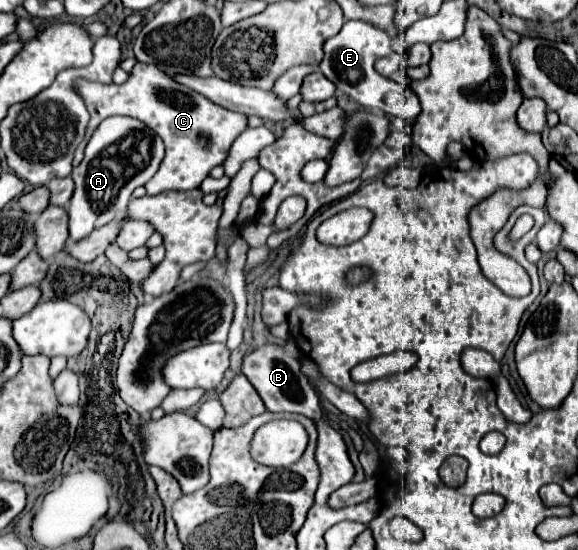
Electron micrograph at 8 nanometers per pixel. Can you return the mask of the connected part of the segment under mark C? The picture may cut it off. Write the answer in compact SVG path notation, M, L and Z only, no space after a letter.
M136 63L134 69L130 71L126 83L122 83L122 85L114 85L114 83L78 85L78 91L82 93L92 117L86 127L84 141L74 151L74 165L80 165L86 141L92 137L94 129L106 117L112 117L112 115L134 117L134 119L142 121L144 125L148 125L152 131L156 131L158 137L166 145L166 155L162 159L160 169L146 183L148 195L158 195L164 191L198 189L200 183L208 177L210 169L214 169L216 165L222 165L226 161L234 139L248 127L246 115L228 111L228 109L208 101L200 93L194 93L192 89L178 85L166 73L162 73L154 65L146 65L146 63Z

